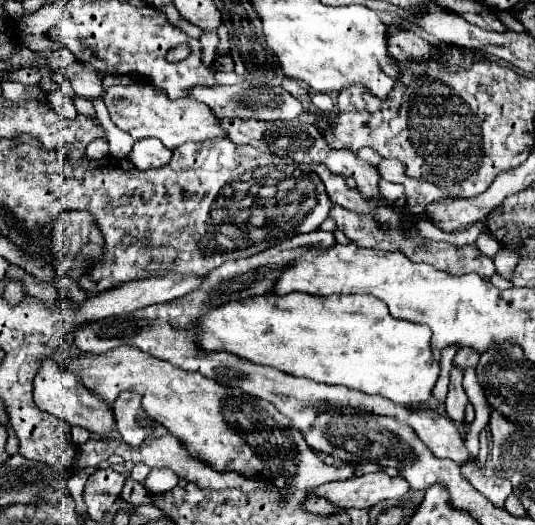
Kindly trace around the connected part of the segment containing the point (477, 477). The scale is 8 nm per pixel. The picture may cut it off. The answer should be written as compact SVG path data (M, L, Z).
M473 463L463 465L463 475L471 481L471 485L483 493L491 503L503 507L505 499L511 495L511 481L509 479L499 479L499 477L485 477Z

